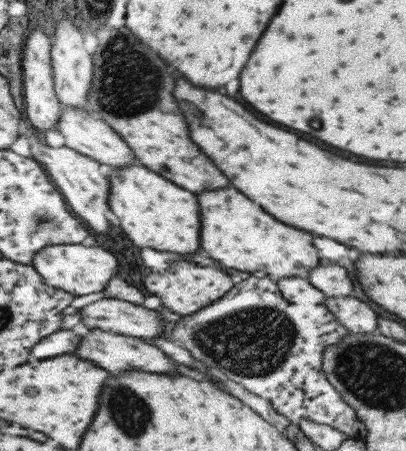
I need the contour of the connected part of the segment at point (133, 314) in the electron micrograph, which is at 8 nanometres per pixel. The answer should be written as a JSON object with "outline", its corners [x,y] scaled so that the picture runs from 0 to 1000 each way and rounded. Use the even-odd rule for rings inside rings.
{"outline":[[[254,659],[200,683],[195,692],[204,701],[202,716],[217,729],[254,727],[355,756],[399,745],[409,718],[392,694],[276,659]]]}

